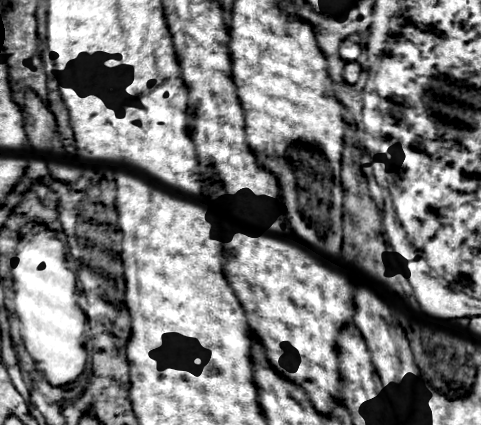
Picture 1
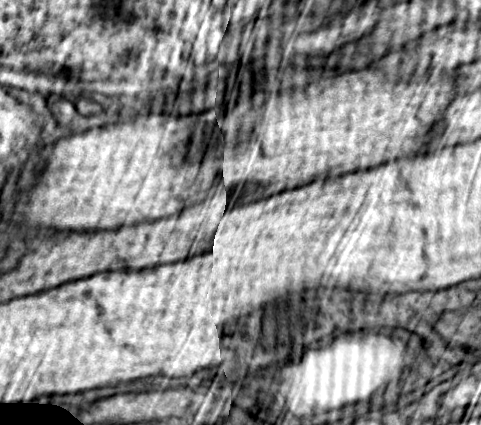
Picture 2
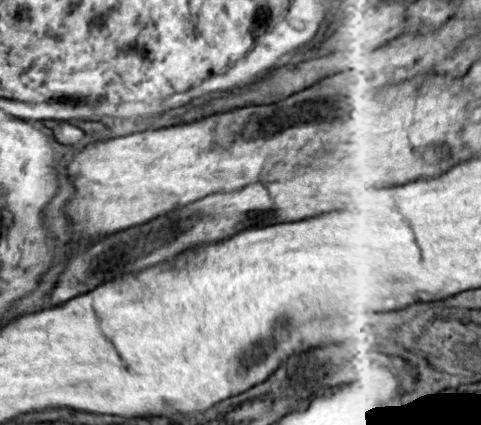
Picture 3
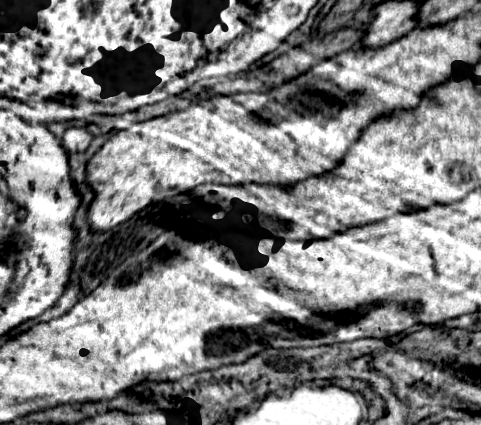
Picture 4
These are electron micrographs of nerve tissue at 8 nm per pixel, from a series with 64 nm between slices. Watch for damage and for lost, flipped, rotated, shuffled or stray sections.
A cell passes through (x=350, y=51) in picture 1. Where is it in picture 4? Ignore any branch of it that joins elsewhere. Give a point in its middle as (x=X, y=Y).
(x=75, y=140)

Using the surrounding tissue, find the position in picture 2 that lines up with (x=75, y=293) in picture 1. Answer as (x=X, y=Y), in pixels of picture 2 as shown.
(x=345, y=336)

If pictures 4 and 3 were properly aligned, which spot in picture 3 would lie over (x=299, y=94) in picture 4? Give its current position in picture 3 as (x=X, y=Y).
(x=305, y=103)

